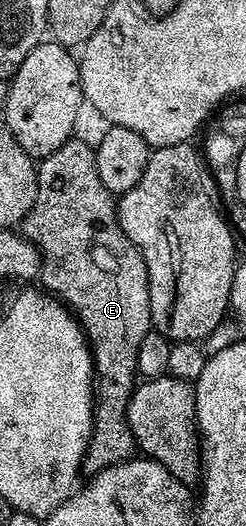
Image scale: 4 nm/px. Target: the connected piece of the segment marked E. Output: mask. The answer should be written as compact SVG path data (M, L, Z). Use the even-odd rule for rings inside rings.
M72 137L57 149L49 158L42 160L38 164L38 187L36 189L36 201L32 209L21 222L21 231L26 238L30 239L39 249L43 256L43 268L39 270L38 278L43 279L42 286L50 294L60 298L72 311L75 312L75 318L83 326L83 332L87 335L87 341L91 349L91 357L95 360L95 379L97 380L97 402L95 405L95 425L91 432L91 440L87 446L87 455L83 458L82 470L87 473L104 471L106 467L112 467L115 463L126 463L128 459L136 454L135 434L131 431L131 426L127 423L127 406L131 400L131 395L135 392L137 386L137 349L141 349L141 341L145 341L147 334L153 329L151 326L151 306L149 305L149 277L147 276L147 266L143 260L143 254L125 237L125 233L119 224L119 212L117 210L116 196L112 195L105 185L101 185L101 176L97 173L97 161L95 160L95 148L89 142Z

